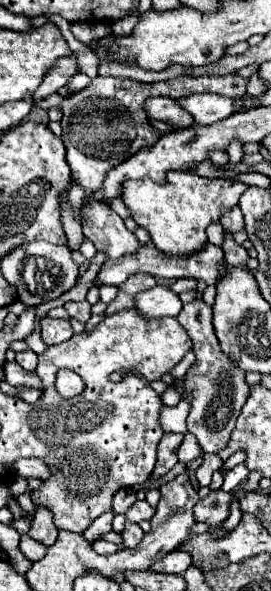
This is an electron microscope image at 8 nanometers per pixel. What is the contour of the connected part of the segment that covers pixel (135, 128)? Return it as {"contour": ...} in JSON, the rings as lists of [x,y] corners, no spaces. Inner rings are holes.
{"contour":[[[238,74],[228,76],[178,76],[174,80],[166,80],[162,84],[144,84],[136,80],[122,80],[114,76],[94,76],[92,82],[74,96],[60,96],[52,94],[40,102],[40,108],[60,108],[62,110],[62,142],[66,146],[66,160],[72,170],[74,182],[84,190],[84,206],[94,192],[100,192],[104,172],[128,160],[136,154],[142,146],[150,146],[160,136],[154,130],[144,112],[144,102],[152,96],[168,94],[172,98],[184,98],[196,92],[214,92],[220,96],[240,98],[246,94],[248,80]]]}

